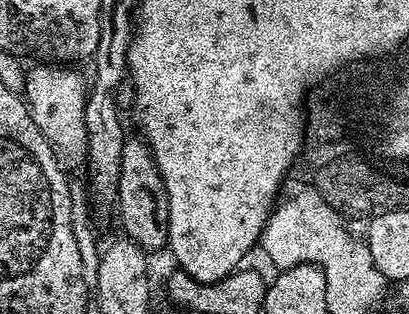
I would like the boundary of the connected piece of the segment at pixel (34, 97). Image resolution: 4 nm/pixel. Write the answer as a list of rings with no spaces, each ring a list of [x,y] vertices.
[[[36,65],[24,76],[22,98],[38,129],[61,156],[83,156],[88,149],[87,127],[84,120],[86,81],[68,65]]]

